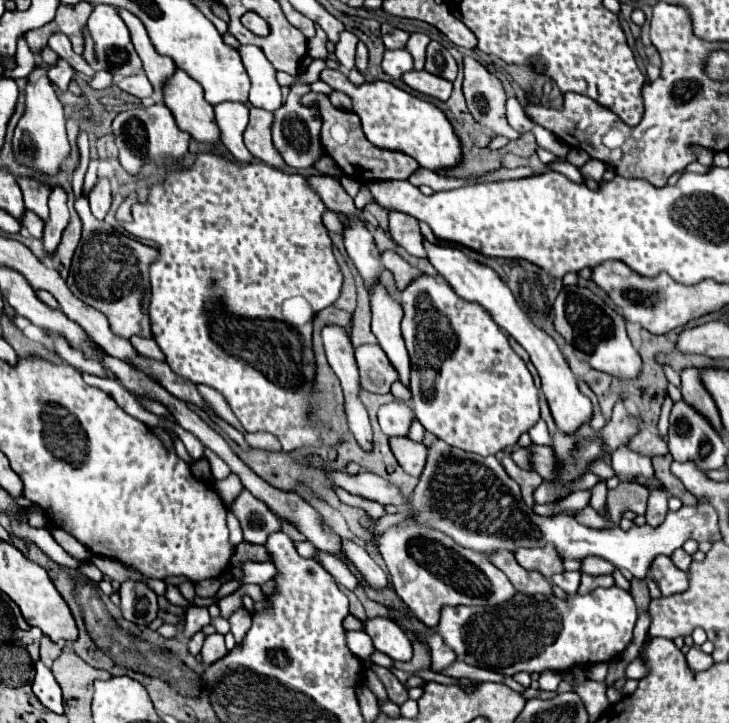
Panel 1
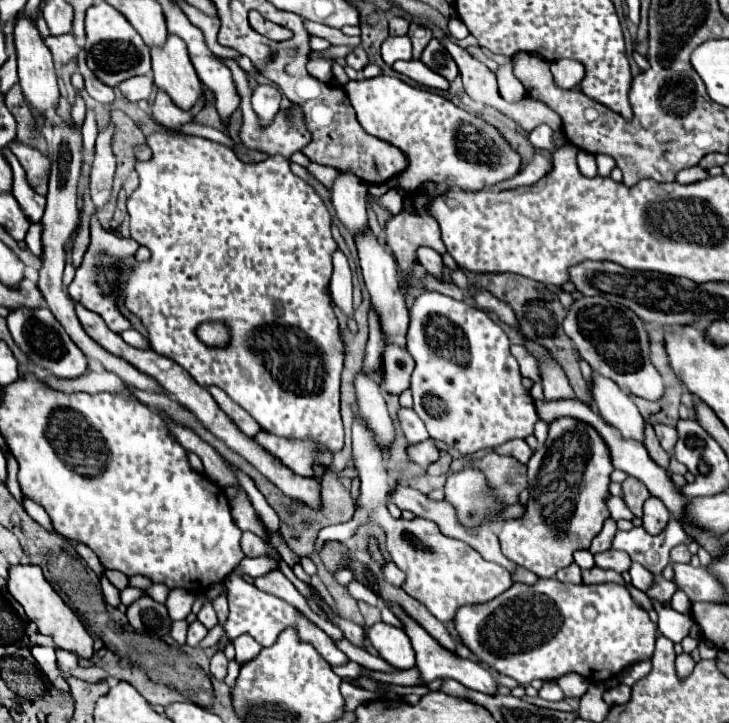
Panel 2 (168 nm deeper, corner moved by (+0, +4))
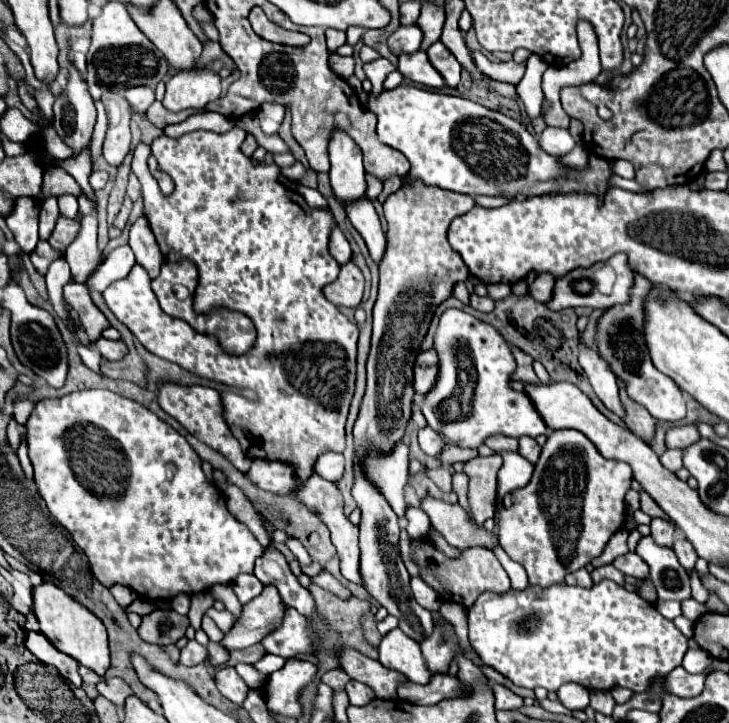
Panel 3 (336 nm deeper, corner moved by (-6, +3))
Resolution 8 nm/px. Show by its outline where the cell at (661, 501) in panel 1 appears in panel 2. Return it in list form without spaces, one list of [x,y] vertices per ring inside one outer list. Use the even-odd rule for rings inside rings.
[[[650,497],[646,503],[644,503],[644,529],[650,533],[650,535],[660,535],[668,521],[670,521],[670,513],[668,509],[662,505],[662,501],[656,501],[656,497]]]

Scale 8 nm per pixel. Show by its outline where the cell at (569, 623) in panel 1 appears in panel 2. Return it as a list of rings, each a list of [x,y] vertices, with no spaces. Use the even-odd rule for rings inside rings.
[[[538,579],[536,585],[514,583],[500,597],[480,603],[464,605],[454,615],[456,631],[462,643],[488,667],[502,675],[516,679],[518,683],[530,685],[534,679],[554,681],[566,673],[578,673],[590,683],[602,683],[620,671],[646,661],[654,653],[658,639],[658,627],[650,621],[648,611],[642,609],[628,593],[624,585],[600,583],[600,585],[572,585],[560,583],[558,579]]]

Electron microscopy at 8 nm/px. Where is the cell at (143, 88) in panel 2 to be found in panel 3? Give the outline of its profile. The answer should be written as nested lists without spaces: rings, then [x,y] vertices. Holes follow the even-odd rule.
[[[132,86],[132,88],[124,90],[124,98],[132,104],[134,110],[140,110],[140,112],[146,112],[152,106],[152,102],[156,100],[154,90],[148,86]]]

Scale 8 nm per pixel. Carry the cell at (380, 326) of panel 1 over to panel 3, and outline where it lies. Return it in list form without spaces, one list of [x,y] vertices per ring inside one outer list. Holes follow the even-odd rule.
[[[370,200],[346,204],[346,214],[348,214],[352,226],[358,230],[358,234],[364,238],[372,260],[378,264],[380,258],[384,258],[386,236],[382,232],[382,226],[380,226],[374,206],[370,204]]]

